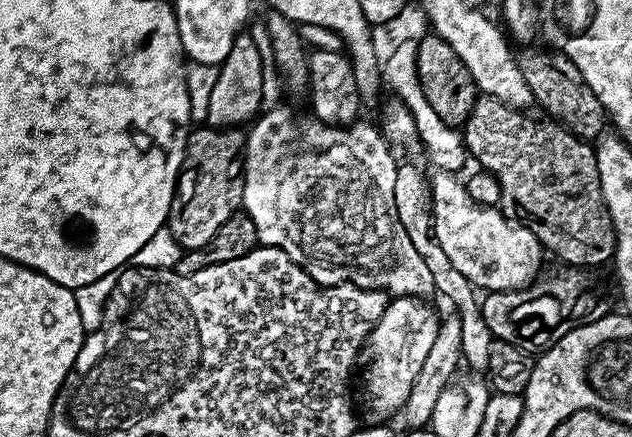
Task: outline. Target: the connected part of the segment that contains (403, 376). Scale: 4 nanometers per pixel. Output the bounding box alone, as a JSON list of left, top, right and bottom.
[366,296,440,420]

